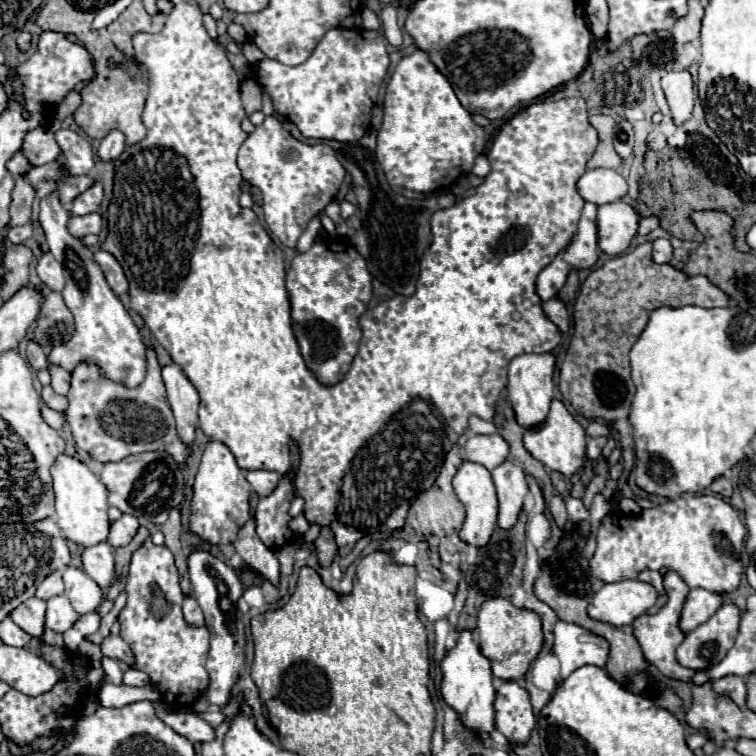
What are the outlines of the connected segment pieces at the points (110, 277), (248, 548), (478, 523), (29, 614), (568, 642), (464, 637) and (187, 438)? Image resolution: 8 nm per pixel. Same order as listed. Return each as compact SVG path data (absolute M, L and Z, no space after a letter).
M103 249L95 251L95 261L97 261L97 263L99 263L99 267L103 269L103 273L105 273L105 279L107 279L107 283L109 283L109 287L111 287L117 295L127 293L129 283L127 283L127 277L125 277L125 273L123 273L123 269L121 269L119 261L117 261L109 251L103 251Z
M249 519L245 523L245 527L239 531L237 541L235 541L235 551L241 555L241 559L259 575L263 575L269 583L273 583L275 587L279 585L279 561L273 555L273 551L269 551L257 537L255 533L255 523L253 519Z
M463 461L453 477L453 489L467 511L467 517L465 517L465 523L463 523L459 537L465 543L471 543L475 547L483 547L489 541L489 537L497 525L497 497L495 497L491 473L483 465L477 465L473 461Z
M31 597L29 601L23 601L17 609L13 609L9 617L17 627L21 627L31 637L41 637L45 625L45 609L47 609L45 601Z
M557 621L553 651L561 661L557 683L563 683L575 669L583 665L605 667L609 657L609 643L575 623Z
M459 631L455 647L449 649L441 661L443 669L443 685L441 693L445 701L461 715L461 721L465 727L481 733L491 733L495 729L495 687L493 687L493 675L491 675L491 663L487 657L483 657L479 643L475 641L473 631Z
M177 363L163 365L161 371L163 371L165 389L167 389L167 399L177 419L179 437L189 445L195 445L197 409L199 409L197 389L191 385L191 381L185 377L183 369Z

